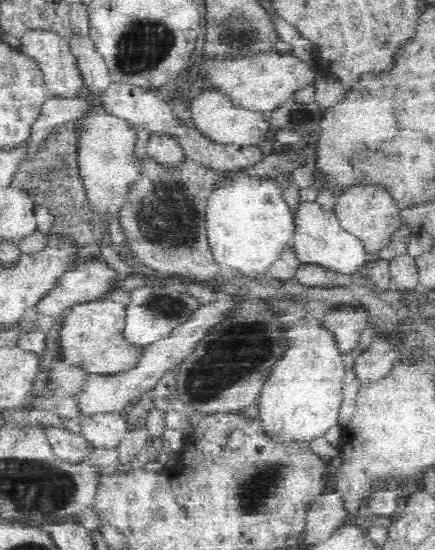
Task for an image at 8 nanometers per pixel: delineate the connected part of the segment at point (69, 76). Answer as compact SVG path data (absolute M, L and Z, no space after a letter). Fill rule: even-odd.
M26 30L17 41L18 47L23 53L27 53L39 61L43 71L44 84L49 94L73 98L79 96L79 92L87 87L83 71L81 71L77 57L70 51L68 35L61 35L47 30Z

